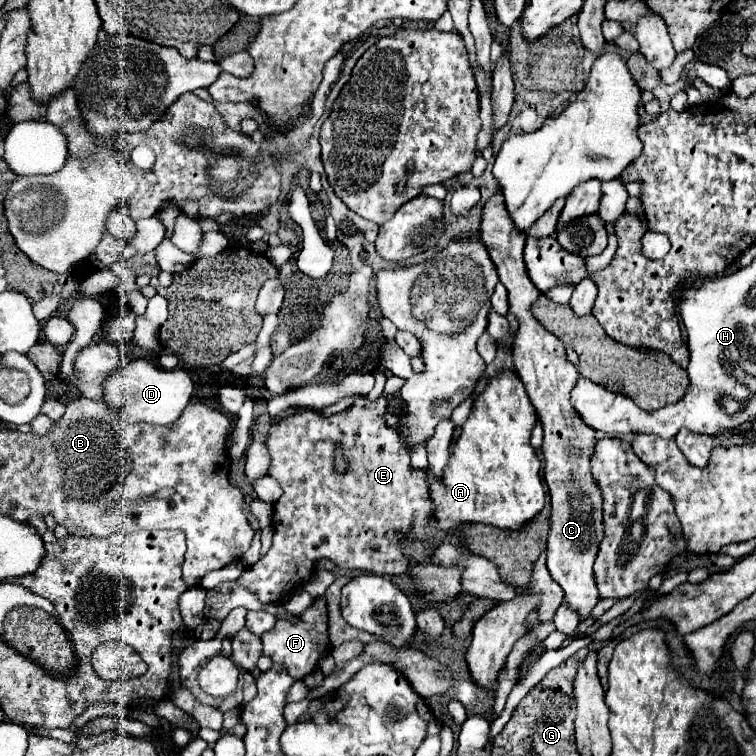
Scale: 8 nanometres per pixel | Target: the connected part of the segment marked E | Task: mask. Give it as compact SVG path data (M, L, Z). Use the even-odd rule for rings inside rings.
M359 396L353 408L329 418L323 418L319 410L303 408L287 416L285 420L273 422L267 438L267 448L273 456L271 476L283 488L283 496L275 504L273 514L273 546L269 548L267 556L263 556L253 568L247 568L239 578L239 584L251 590L263 606L279 602L283 600L283 596L293 594L299 588L299 582L301 586L307 584L313 572L315 558L327 558L343 570L359 568L379 576L399 576L407 570L407 560L395 544L393 530L405 528L419 532L421 536L431 536L429 524L433 522L433 504L427 496L427 476L423 470L409 468L409 452L397 436L395 428L387 426L381 420L383 412L387 412L387 398L381 396L379 400L369 402L365 396ZM339 442L349 460L347 474L337 474L333 470L333 452Z

